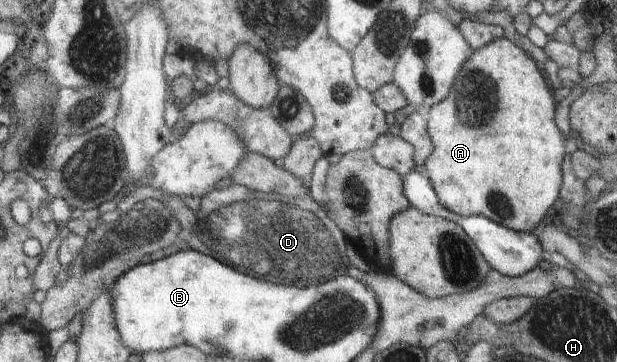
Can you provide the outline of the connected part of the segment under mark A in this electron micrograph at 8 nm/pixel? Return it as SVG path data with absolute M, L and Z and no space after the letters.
M497 38L471 54L447 97L431 107L426 124L434 151L424 171L444 208L461 217L480 215L525 233L535 230L545 218L554 219L562 199L566 157L574 142L563 138L559 130L559 102L555 102L552 83L547 82L548 74L543 73L543 66L519 42Z

